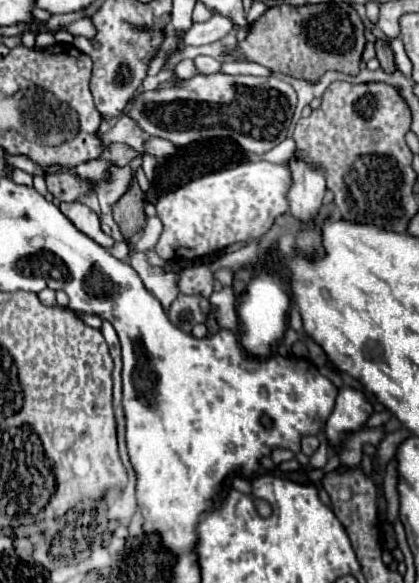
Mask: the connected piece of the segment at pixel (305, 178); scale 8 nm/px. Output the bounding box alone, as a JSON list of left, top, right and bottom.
[288,153,326,223]

